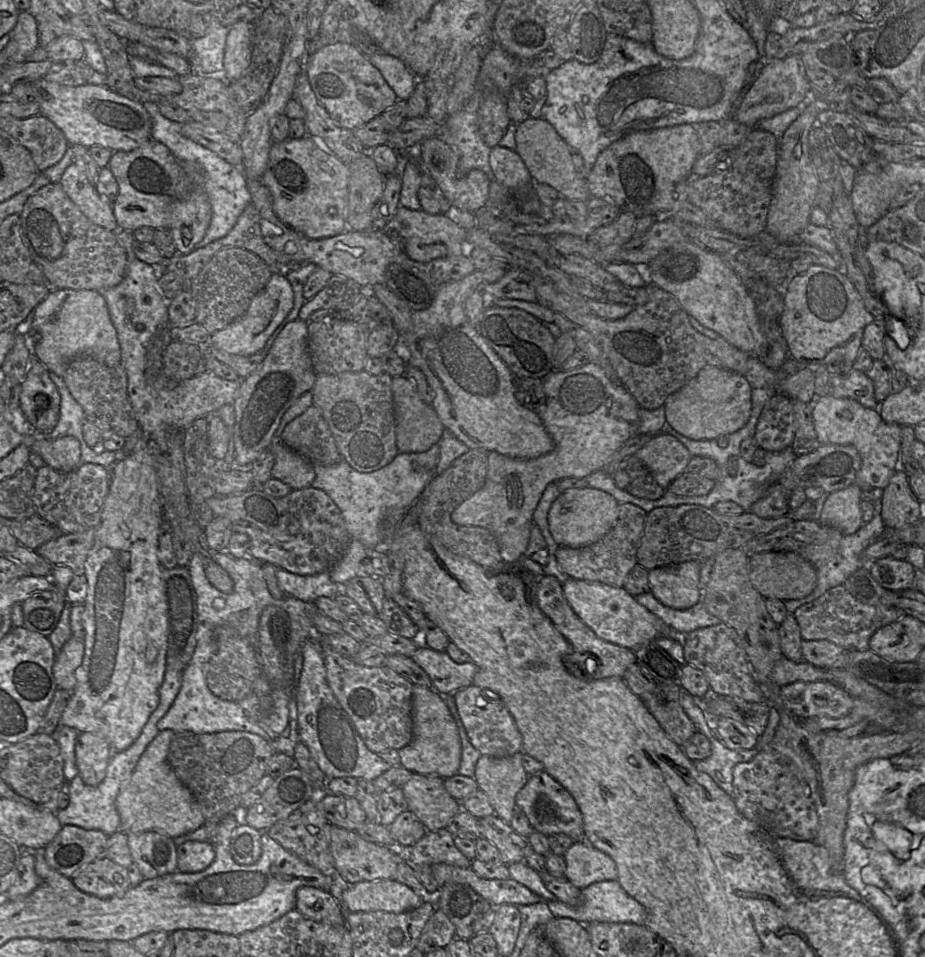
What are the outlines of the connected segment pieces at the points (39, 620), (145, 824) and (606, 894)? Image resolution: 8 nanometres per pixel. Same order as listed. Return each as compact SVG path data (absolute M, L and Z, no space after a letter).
M54 584L22 602L24 626L27 630L49 636L55 629L65 605L65 592Z
M163 730L143 752L128 783L116 798L121 820L119 831L128 833L159 832L172 839L191 833L204 825L205 818L190 790L180 782L168 762L170 742L175 731Z
M617 880L593 883L581 889L581 895L582 902L576 907L570 907L557 899L545 902L553 917L569 918L583 925L593 922L645 924L645 908L629 896Z

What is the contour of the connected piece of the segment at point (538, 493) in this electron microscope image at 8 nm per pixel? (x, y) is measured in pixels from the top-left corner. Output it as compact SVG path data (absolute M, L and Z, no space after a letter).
M589 362L570 371L552 370L543 378L543 389L546 404L542 412L536 413L554 441L554 449L534 459L518 459L496 451L488 452L488 469L484 485L456 506L450 516L455 524L478 526L489 530L496 538L502 559L507 564L514 564L524 556L533 525L533 513L550 483L565 478L587 478L590 474L604 469L616 452L639 433L640 407L636 399L622 384L612 382L597 364Z

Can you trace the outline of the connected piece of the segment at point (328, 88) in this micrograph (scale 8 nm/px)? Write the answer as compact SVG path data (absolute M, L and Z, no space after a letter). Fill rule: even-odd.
M350 43L329 44L307 56L310 85L332 120L341 128L354 130L370 122L398 101L379 70Z

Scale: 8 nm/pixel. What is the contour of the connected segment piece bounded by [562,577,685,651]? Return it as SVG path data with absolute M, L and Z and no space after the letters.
M569 578L562 584L563 594L574 613L601 639L635 651L659 637L682 642L682 636L658 616L639 604L623 587Z

